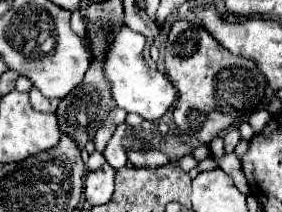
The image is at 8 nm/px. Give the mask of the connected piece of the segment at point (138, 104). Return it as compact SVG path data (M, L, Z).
M123 27L115 41L109 45L109 53L105 59L105 75L111 81L111 93L117 101L117 107L129 113L139 113L145 119L161 119L167 111L171 111L177 99L177 89L165 73L159 73L157 69L147 65L147 61L143 59L143 45L143 35Z

